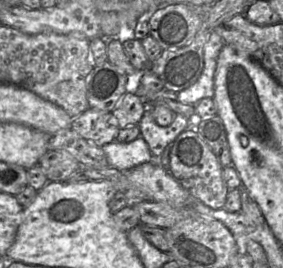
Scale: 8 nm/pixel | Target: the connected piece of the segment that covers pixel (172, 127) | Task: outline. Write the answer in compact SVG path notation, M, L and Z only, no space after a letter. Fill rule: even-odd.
M146 109L138 126L140 137L146 141L152 156L159 157L167 145L188 129L189 119L177 114L169 126L161 127L155 122L151 109Z

